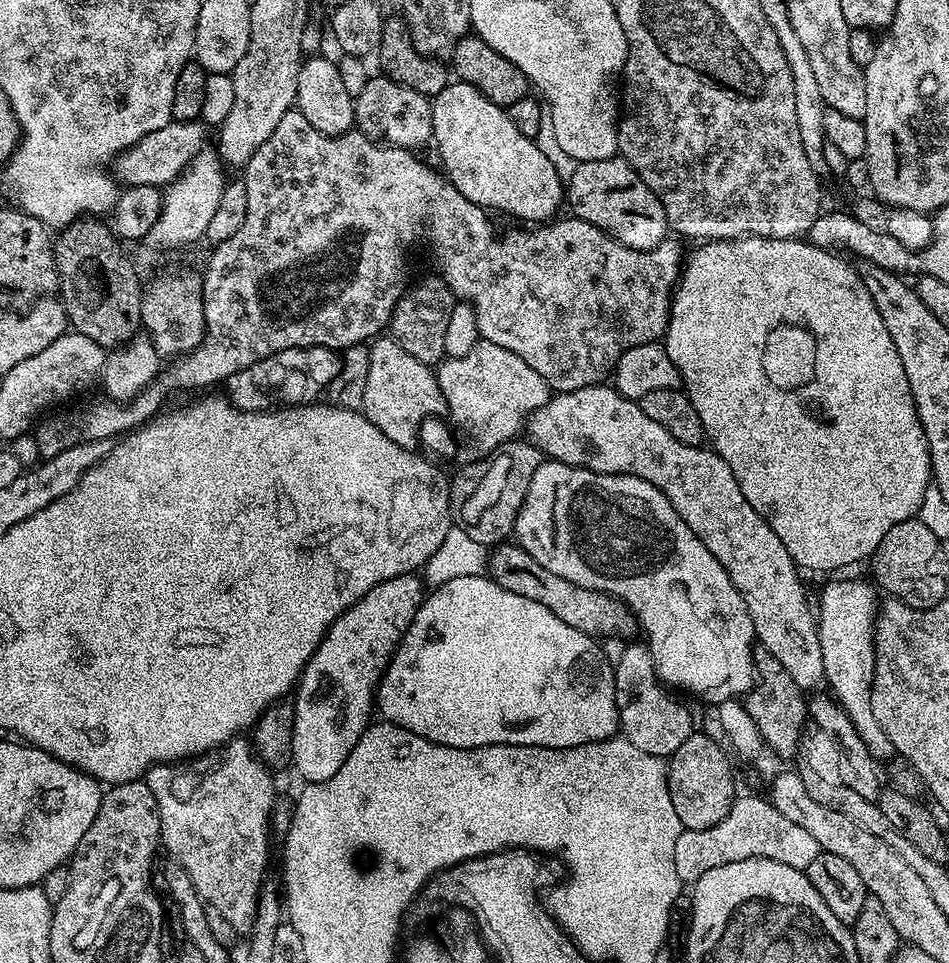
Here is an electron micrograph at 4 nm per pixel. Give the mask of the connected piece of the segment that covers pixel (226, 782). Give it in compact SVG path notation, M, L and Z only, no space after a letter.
M237 738L230 740L219 748L213 748L210 752L203 752L200 756L193 756L183 762L171 764L154 764L146 773L146 782L150 786L150 794L154 794L154 802L158 802L158 814L160 815L160 842L163 851L168 851L175 863L182 865L190 874L190 882L194 882L194 892L204 899L205 905L222 913L222 918L234 926L238 934L248 934L252 928L255 911L258 910L260 888L266 879L264 871L268 868L268 832L270 833L270 821L273 815L273 807L278 800L278 795L272 789L273 773L257 758L255 751L247 739Z

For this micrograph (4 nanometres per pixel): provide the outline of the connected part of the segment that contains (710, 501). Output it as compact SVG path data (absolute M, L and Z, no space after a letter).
M604 382L549 395L548 401L528 417L526 439L535 448L539 448L547 459L611 476L642 478L650 482L650 486L662 490L682 522L686 522L686 526L690 526L702 546L706 546L706 550L710 550L710 554L714 554L714 558L722 562L722 570L730 574L734 590L742 594L742 602L746 602L746 610L750 610L750 622L754 622L759 647L770 650L770 654L774 654L774 658L782 662L782 667L790 673L790 678L794 678L801 690L824 684L817 617L814 615L813 605L808 605L808 596L804 593L803 582L800 581L801 569L790 558L786 546L782 546L778 534L774 534L774 530L770 530L770 526L758 515L754 506L746 502L730 466L726 466L726 462L716 451L708 446L695 448L686 446L686 442L678 442L678 438L672 437L662 426L658 426L658 422L652 421L647 414L642 414L637 401L627 400L615 387Z

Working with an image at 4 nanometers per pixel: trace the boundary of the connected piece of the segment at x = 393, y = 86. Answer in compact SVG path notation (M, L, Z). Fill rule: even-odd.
M376 74L369 78L366 86L362 86L362 94L354 97L354 103L356 105L355 127L366 138L375 140L389 148L409 150L420 150L424 143L429 143L432 140L432 106L429 97L394 82L389 76Z

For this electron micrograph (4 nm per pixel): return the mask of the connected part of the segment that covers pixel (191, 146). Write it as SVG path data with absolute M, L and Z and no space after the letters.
M173 120L171 124L162 126L162 130L146 134L146 138L115 157L114 175L117 181L124 186L154 186L158 189L174 183L205 147L204 131L205 125L195 120Z

